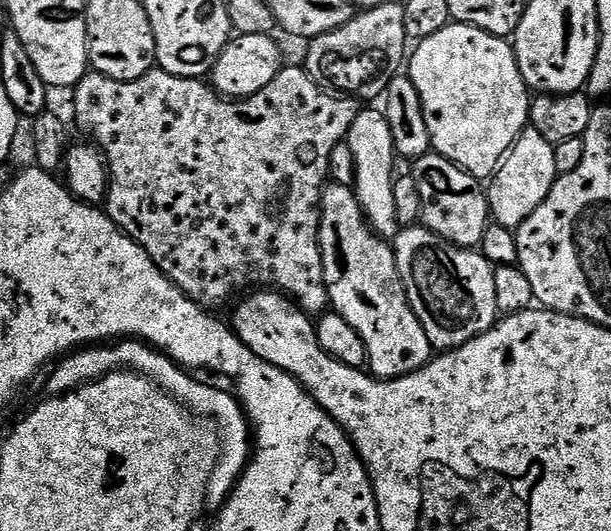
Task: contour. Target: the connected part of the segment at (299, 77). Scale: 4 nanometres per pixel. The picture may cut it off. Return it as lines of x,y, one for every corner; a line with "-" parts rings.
285,66
280,69
274,82
258,90
258,94
232,99
220,95
211,83
194,76
175,76
163,70
153,70
137,80
110,80
100,72
89,71
76,84
72,93
72,105
76,111
75,127
93,136
91,139
95,147
100,149
104,163
108,166
106,211
109,218
131,240
138,242
138,246
150,254
162,274
166,274
166,278
170,278
170,282
174,282
174,286
178,286
178,290
182,290
195,304
216,310
219,304
226,303
231,296
239,297
249,290
275,290
291,296
302,311
313,318
319,318
329,311
324,254
320,250
320,193
329,179
330,154
334,154
334,146
345,143
356,117
358,104
355,99
319,88
303,67

